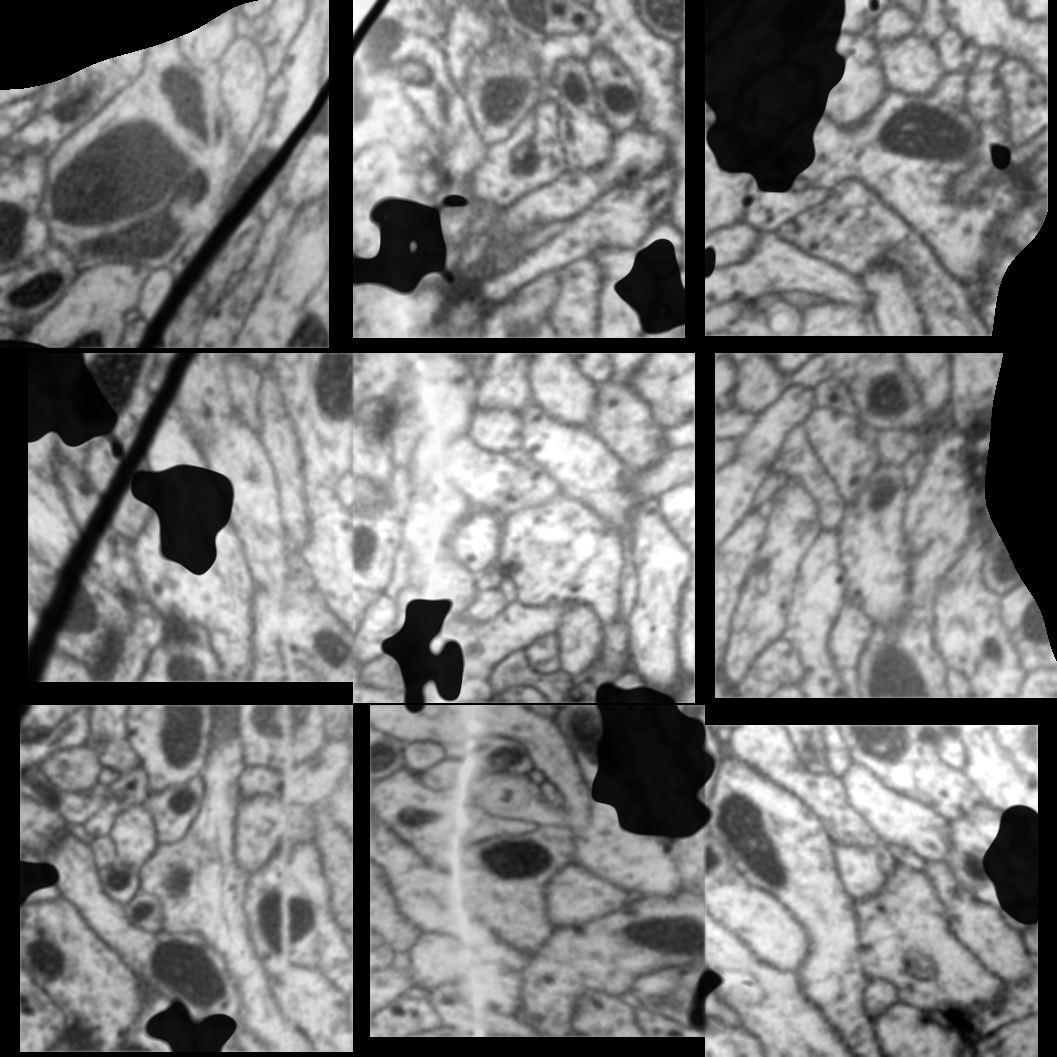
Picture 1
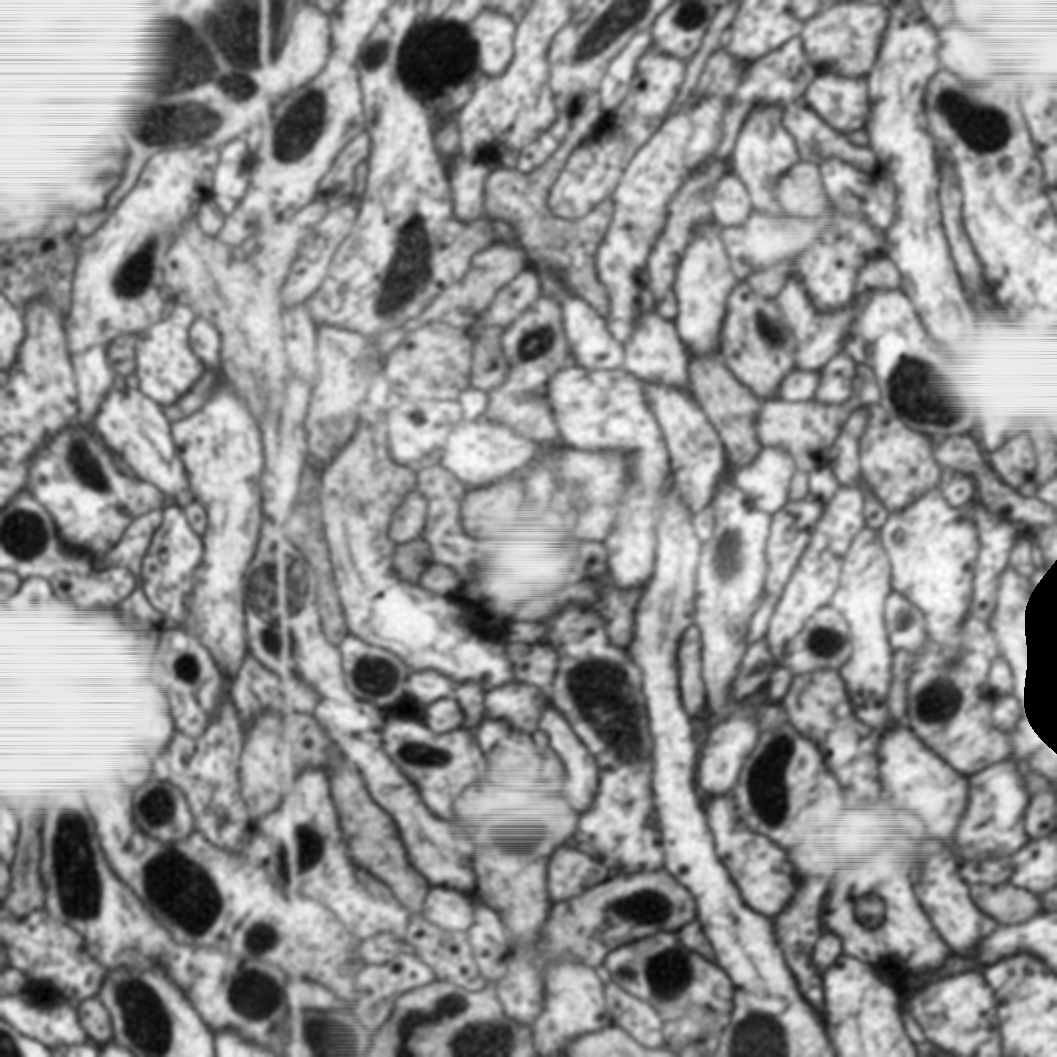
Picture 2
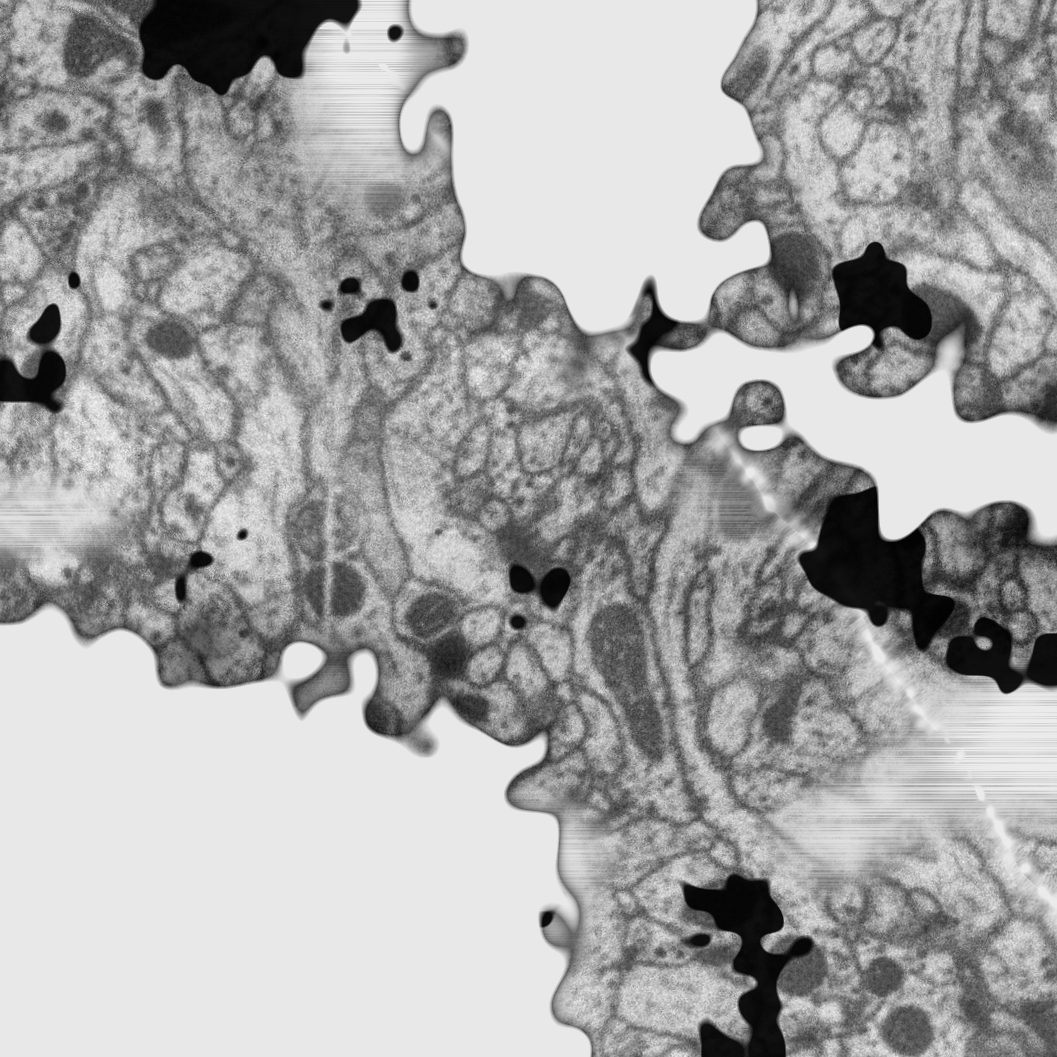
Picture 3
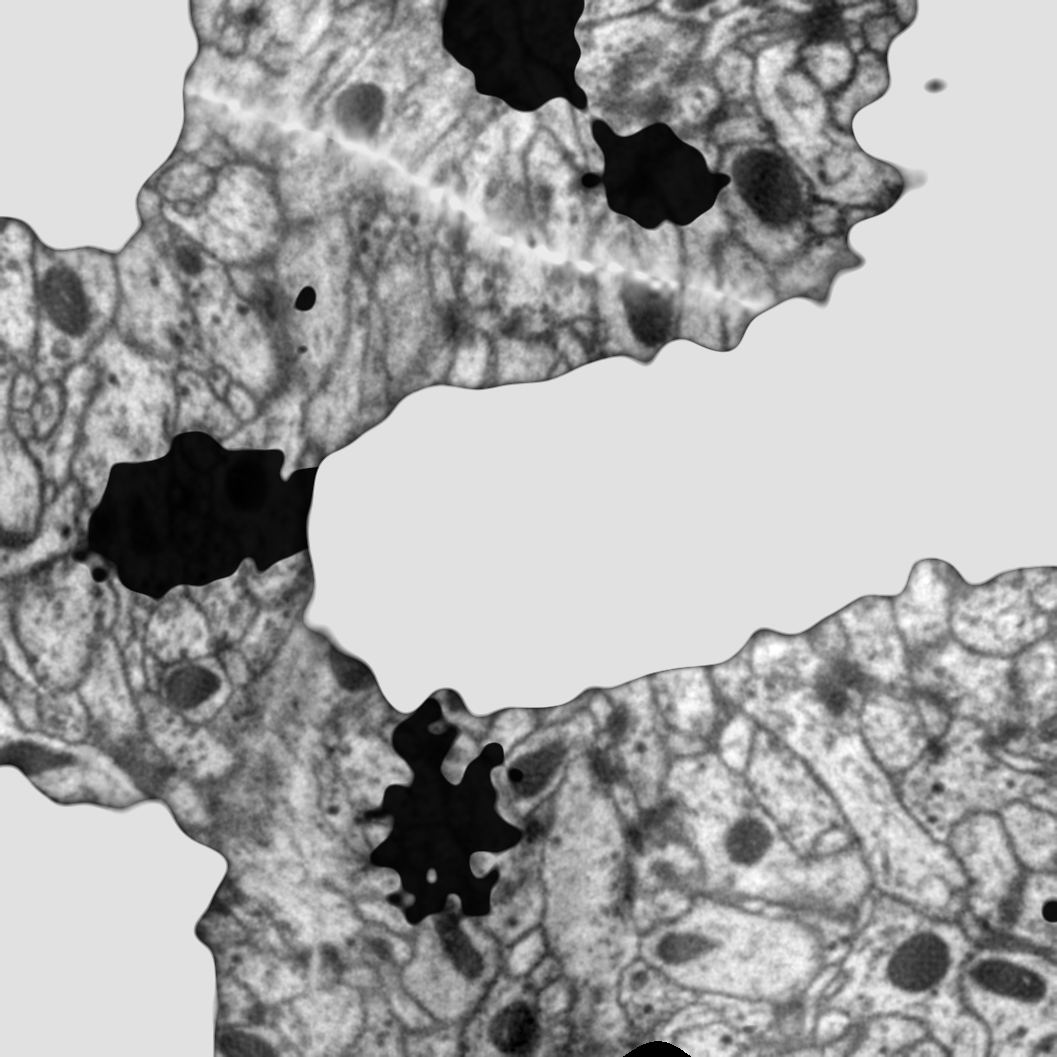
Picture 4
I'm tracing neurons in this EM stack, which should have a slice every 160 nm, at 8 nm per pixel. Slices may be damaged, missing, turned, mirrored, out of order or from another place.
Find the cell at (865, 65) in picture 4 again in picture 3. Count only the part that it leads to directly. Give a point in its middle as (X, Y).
(880, 170)

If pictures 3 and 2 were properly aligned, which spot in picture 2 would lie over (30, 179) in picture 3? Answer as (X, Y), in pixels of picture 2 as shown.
(15, 271)

